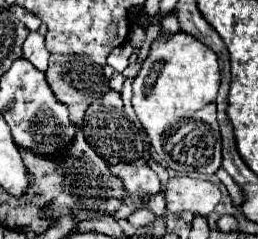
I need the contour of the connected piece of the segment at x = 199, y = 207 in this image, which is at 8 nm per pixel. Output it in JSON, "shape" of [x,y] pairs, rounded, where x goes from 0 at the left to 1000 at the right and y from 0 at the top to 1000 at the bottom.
{"shape":[[[671,736],[647,762],[647,870],[686,895],[740,879],[771,895],[818,895],[857,837],[849,778],[810,753],[756,753],[733,736]]]}

